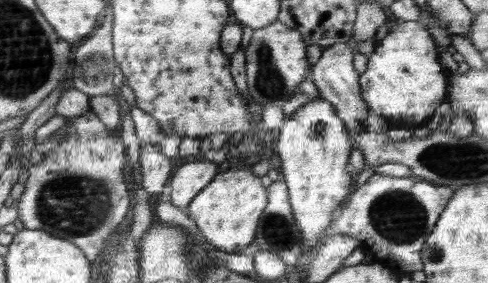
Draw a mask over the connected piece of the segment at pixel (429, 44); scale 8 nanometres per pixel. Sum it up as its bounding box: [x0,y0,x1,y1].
[360,21,449,130]

